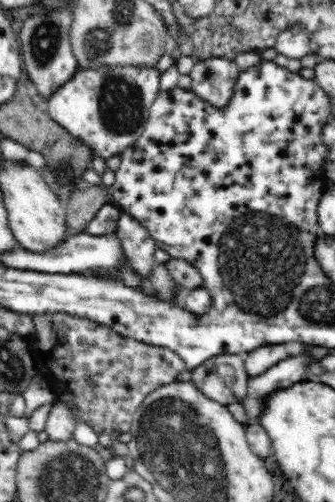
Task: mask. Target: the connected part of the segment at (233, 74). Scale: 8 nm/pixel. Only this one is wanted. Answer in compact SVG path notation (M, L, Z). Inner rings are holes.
M225 57L195 61L190 72L190 89L212 106L222 108L232 96L232 87L240 71L234 60Z

